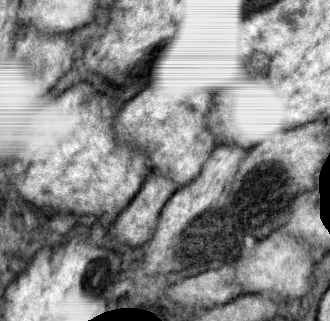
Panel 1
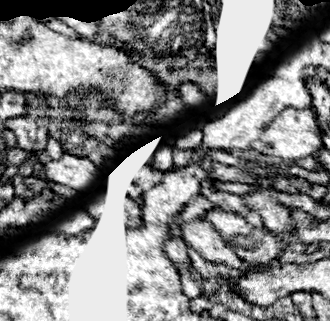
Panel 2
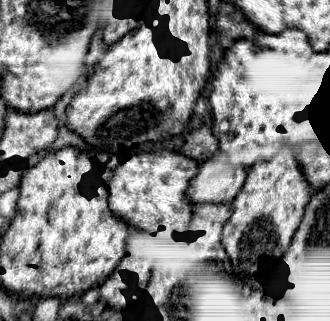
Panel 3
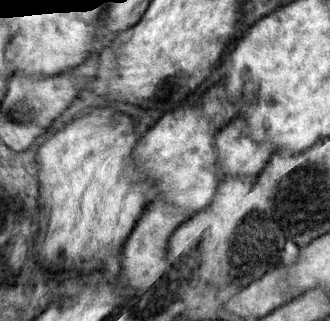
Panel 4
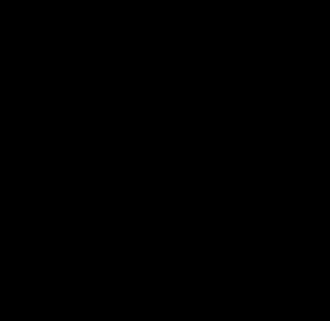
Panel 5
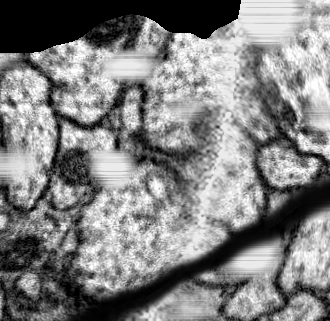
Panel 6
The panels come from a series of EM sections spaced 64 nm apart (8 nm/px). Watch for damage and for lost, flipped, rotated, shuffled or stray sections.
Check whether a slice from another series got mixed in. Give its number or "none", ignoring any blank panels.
2

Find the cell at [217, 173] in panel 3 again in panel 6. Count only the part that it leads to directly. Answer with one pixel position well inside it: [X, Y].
[286, 168]

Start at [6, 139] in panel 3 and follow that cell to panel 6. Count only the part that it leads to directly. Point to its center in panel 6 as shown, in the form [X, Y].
[83, 154]

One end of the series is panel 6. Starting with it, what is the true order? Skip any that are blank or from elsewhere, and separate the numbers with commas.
6, 4, 1, 3

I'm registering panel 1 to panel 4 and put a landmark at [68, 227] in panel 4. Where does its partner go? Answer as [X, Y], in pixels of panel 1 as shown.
[54, 175]

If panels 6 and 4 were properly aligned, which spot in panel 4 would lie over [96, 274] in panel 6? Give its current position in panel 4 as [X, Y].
[67, 224]

